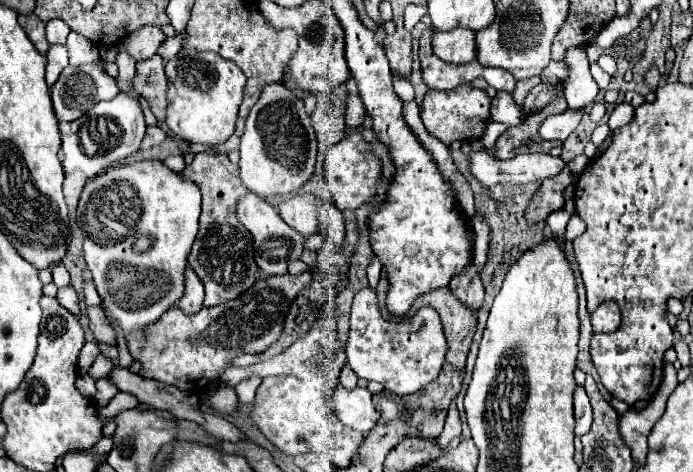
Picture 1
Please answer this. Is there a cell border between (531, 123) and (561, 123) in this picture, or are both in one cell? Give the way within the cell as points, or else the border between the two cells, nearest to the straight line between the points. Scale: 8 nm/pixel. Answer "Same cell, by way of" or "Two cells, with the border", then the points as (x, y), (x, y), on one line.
Two cells, with the border (561, 145), (557, 141), (544, 140), (539, 135), (539, 129), (540, 126), (548, 119), (548, 116), (565, 112), (568, 108)

